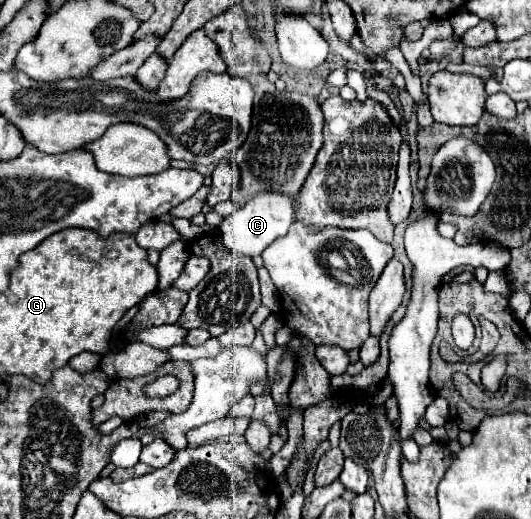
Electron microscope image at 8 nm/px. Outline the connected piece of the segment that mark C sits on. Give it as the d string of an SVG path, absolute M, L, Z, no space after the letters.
M263 192L259 196L253 196L245 206L235 210L231 216L223 218L223 224L219 226L223 244L239 256L259 256L273 240L287 234L289 226L295 222L295 208L293 200L289 196L279 196L271 192Z

